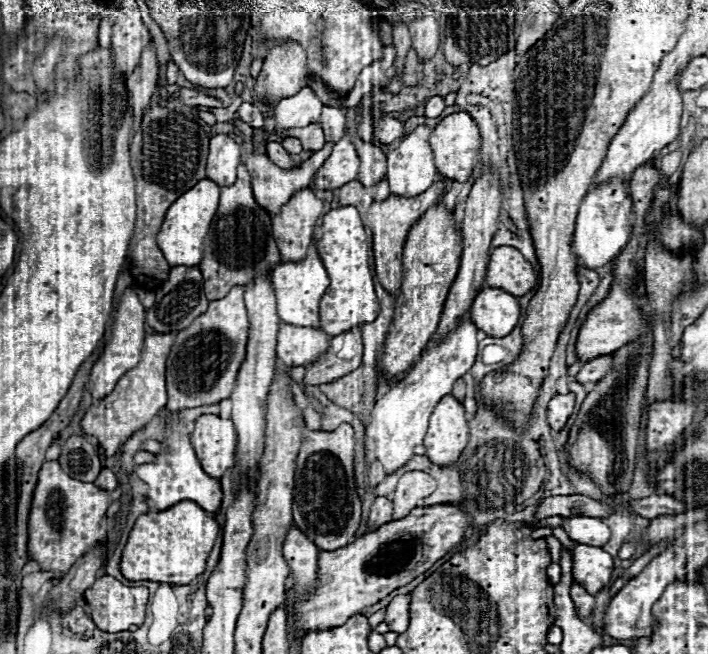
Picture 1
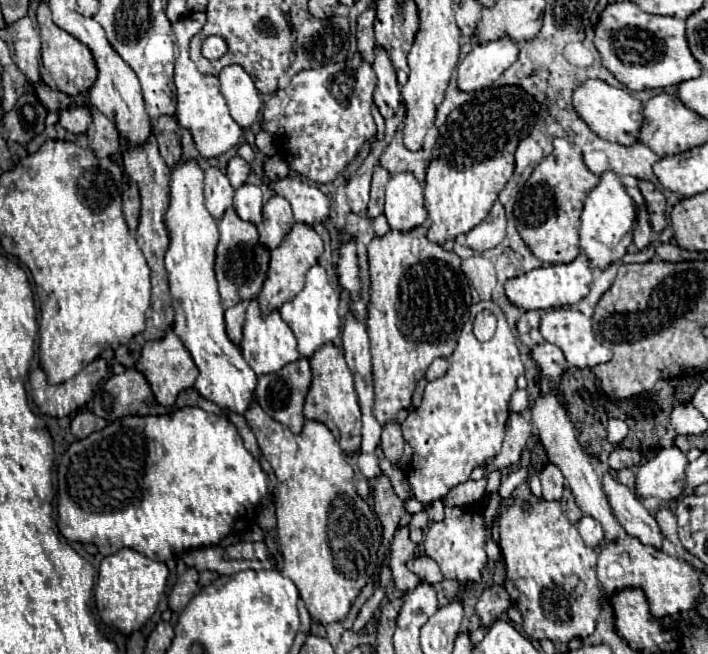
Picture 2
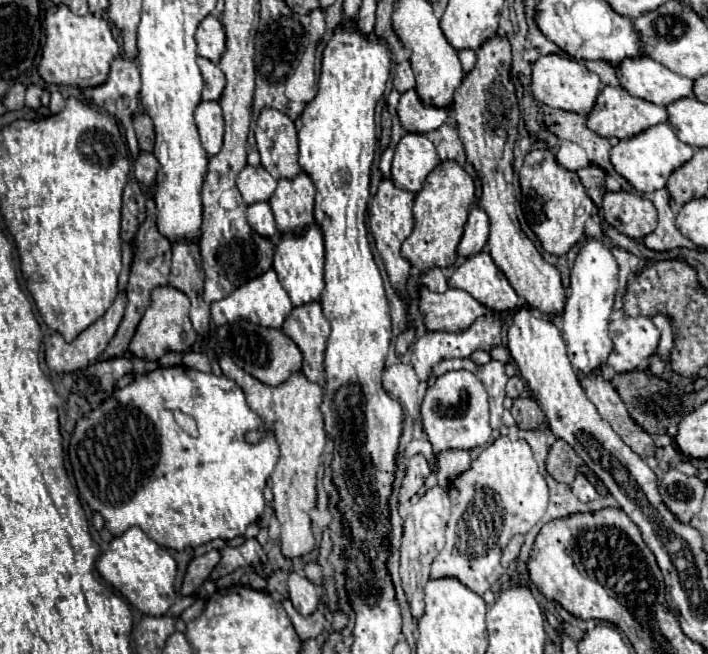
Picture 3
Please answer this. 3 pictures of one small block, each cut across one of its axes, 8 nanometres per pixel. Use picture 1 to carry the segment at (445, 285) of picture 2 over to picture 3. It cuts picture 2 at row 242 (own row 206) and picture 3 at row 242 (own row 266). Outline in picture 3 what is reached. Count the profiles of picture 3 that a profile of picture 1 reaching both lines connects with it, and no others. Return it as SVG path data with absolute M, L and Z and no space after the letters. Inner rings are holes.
M384 178L378 186L376 196L372 198L372 206L370 206L370 230L376 242L376 248L384 260L386 272L390 276L392 286L398 292L404 292L404 284L410 276L410 262L406 258L402 258L400 254L400 246L402 242L410 236L412 226L414 226L414 218L412 218L412 204L414 204L414 194L408 190L402 190L398 186L394 186L394 182L390 178Z

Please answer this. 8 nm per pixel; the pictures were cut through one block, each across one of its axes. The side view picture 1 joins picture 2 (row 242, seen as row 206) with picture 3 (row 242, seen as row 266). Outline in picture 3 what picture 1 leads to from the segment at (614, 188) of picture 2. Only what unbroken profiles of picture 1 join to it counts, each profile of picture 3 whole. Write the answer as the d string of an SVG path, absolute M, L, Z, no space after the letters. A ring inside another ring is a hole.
M586 238L574 268L572 268L572 276L570 276L570 292L568 292L568 300L566 300L566 308L564 308L564 326L562 326L562 336L566 330L566 346L568 346L568 358L572 362L572 366L576 370L580 370L582 374L592 374L598 368L604 366L606 358L610 356L614 344L608 336L608 318L614 306L614 294L618 288L618 264L614 260L614 256L610 254L610 250L594 240L594 238Z

